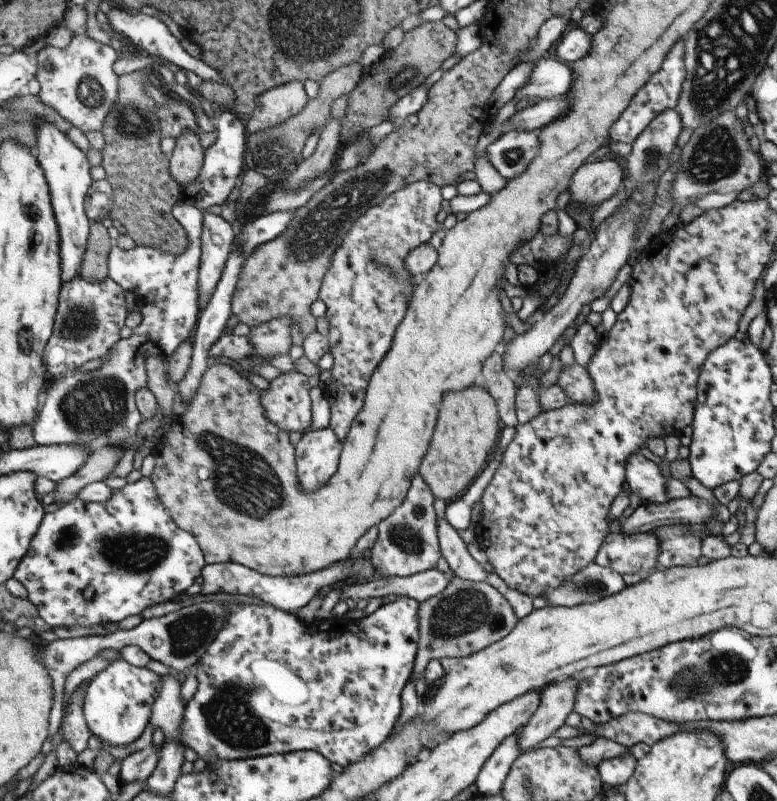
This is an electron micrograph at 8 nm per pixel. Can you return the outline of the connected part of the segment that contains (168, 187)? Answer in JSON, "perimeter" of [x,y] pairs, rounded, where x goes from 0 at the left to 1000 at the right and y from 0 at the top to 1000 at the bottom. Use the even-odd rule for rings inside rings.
{"perimeter":[[[171,89],[151,96],[151,122],[135,144],[129,166],[134,172],[129,187],[129,206],[135,213],[134,223],[144,235],[144,245],[138,250],[138,272],[151,275],[162,287],[163,295],[180,308],[202,307],[202,312],[219,318],[232,318],[239,311],[239,290],[221,271],[220,258],[234,243],[227,225],[218,217],[216,197],[205,189],[207,162],[201,146],[201,130],[187,116],[185,99],[199,100],[190,89]]]}

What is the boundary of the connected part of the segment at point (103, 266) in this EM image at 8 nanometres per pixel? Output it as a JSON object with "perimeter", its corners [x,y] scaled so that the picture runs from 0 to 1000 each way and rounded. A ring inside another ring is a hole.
{"perimeter":[[[124,275],[117,280],[113,307],[109,308],[107,327],[103,330],[100,343],[111,351],[129,351],[138,347],[138,325],[143,312],[138,287]]]}

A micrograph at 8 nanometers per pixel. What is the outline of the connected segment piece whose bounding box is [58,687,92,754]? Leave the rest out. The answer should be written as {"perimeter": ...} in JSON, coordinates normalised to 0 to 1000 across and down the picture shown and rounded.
{"perimeter":[[[99,858],[89,869],[75,908],[79,925],[86,926],[99,941],[109,936],[112,921],[118,918],[107,894],[107,875],[108,861]]]}

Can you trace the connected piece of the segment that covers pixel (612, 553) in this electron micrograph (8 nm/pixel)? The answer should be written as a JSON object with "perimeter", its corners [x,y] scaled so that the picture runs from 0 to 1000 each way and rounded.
{"perimeter":[[[801,644],[797,648],[789,648],[782,652],[782,668],[777,672],[773,684],[764,694],[764,703],[785,709],[798,718],[804,715],[820,717],[820,714],[838,717],[843,709],[847,709],[846,695],[851,689],[849,674],[838,663],[817,667],[801,665],[798,649],[802,649]]]}

